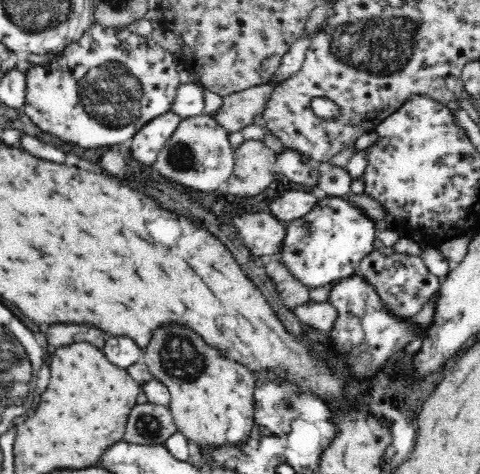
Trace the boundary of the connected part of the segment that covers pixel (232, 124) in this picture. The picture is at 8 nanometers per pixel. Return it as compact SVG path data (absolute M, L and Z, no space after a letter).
M269 82L227 95L212 117L229 133L239 132L243 126L250 125L255 116L263 114L276 86L277 83Z

